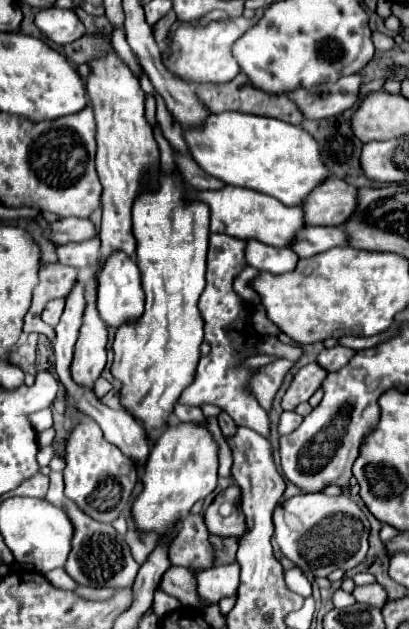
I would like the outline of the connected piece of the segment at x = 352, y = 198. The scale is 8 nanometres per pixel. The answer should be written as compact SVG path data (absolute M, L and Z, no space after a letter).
M328 177L316 191L308 193L302 205L306 225L340 225L356 209L356 187L350 187L342 179Z

